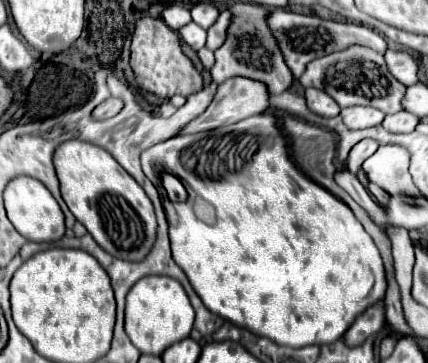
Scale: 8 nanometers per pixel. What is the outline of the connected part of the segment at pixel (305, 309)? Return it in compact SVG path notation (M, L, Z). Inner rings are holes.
M257 114L251 118L245 118L237 124L233 124L233 130L229 128L217 128L217 130L209 130L209 132L199 132L199 134L191 134L191 136L175 136L169 138L165 142L159 142L151 148L147 148L141 154L141 164L143 164L143 172L145 176L157 186L157 190L161 192L161 176L163 172L171 172L175 174L185 190L189 192L189 198L185 202L169 202L165 200L165 212L167 212L167 220L169 220L169 238L171 238L171 250L173 250L173 260L179 264L179 268L187 274L191 286L195 286L195 292L199 294L199 298L203 300L203 304L217 316L251 330L253 334L265 336L277 344L283 346L321 346L321 344L331 344L335 340L339 340L343 336L343 332L353 324L353 320L363 314L367 308L375 306L377 302L381 302L385 298L387 292L387 278L385 278L385 266L383 266L383 258L379 248L375 246L373 238L365 232L365 228L357 222L355 214L335 196L331 196L331 192L319 188L319 184L315 184L313 180L309 180L303 172L297 170L297 166L289 160L287 156L287 148L285 148L285 138L277 128L277 118L273 114ZM197 198L205 198L205 202L213 204L215 208L215 224L205 224L201 222L195 212L195 200Z

